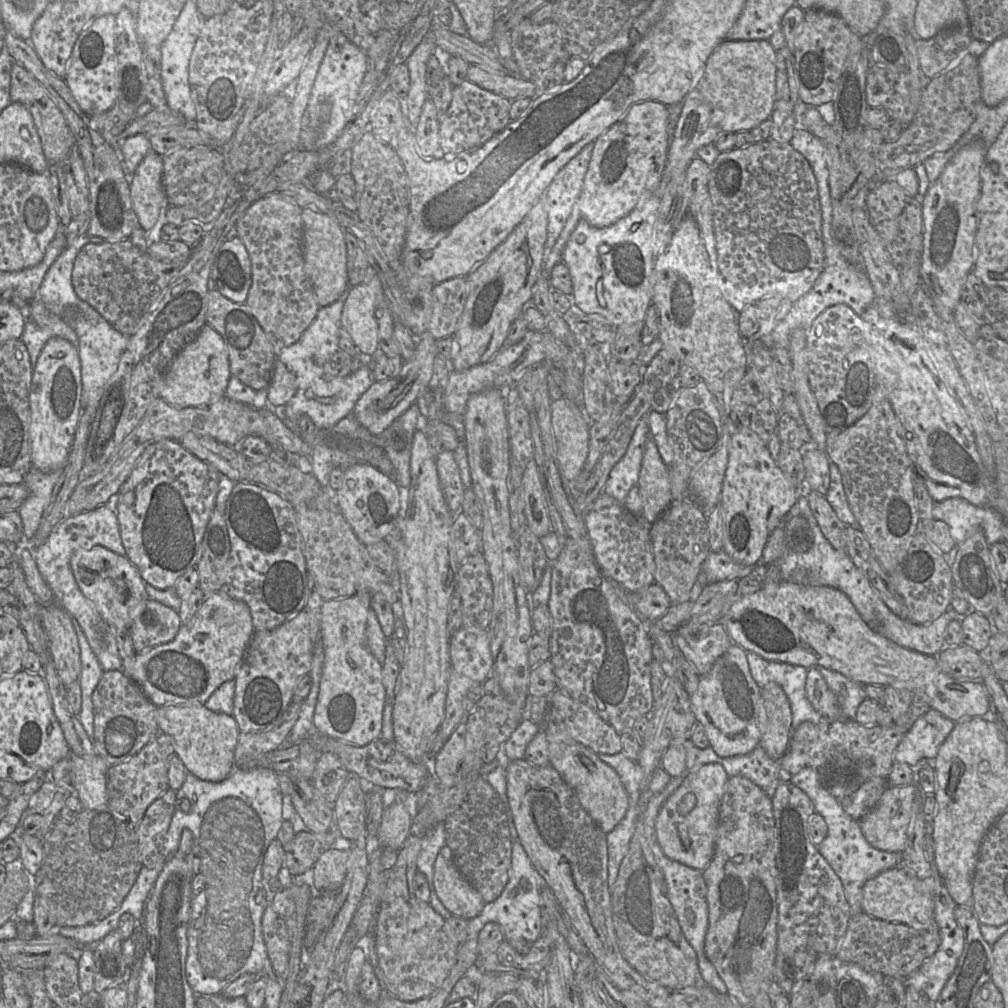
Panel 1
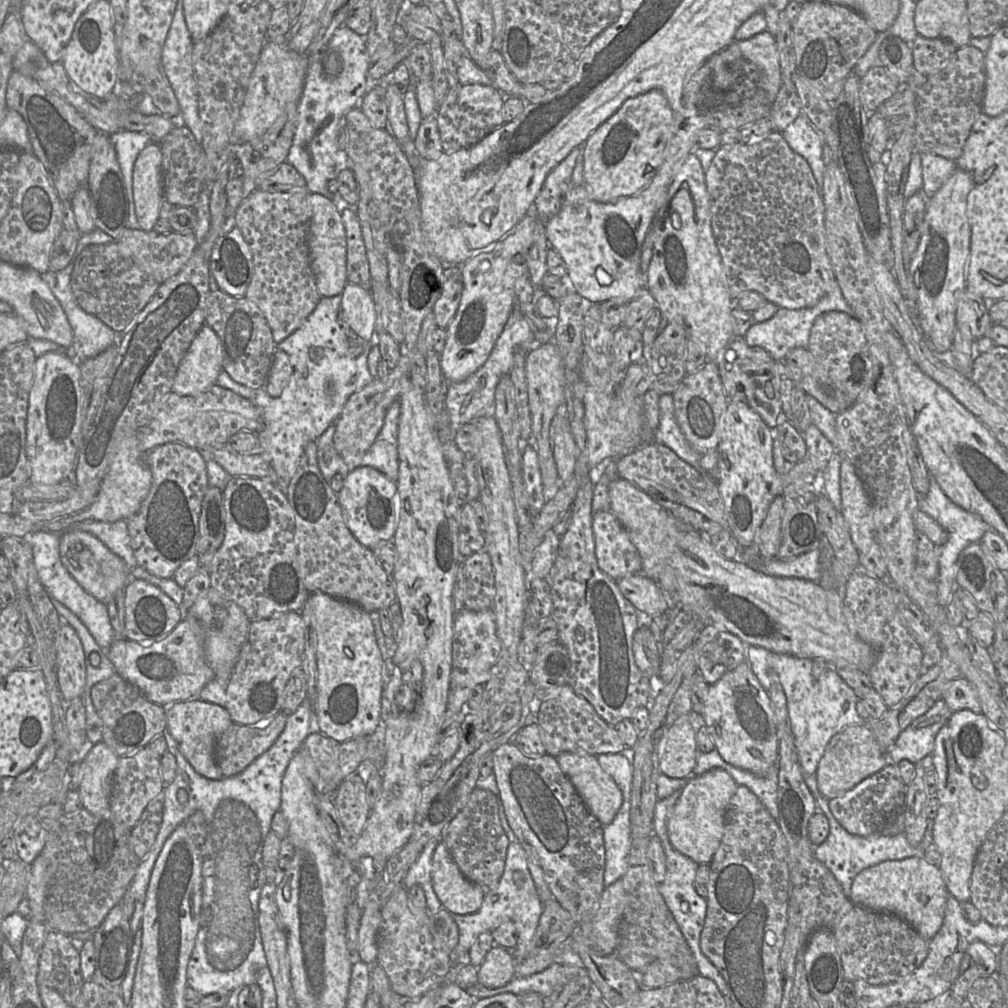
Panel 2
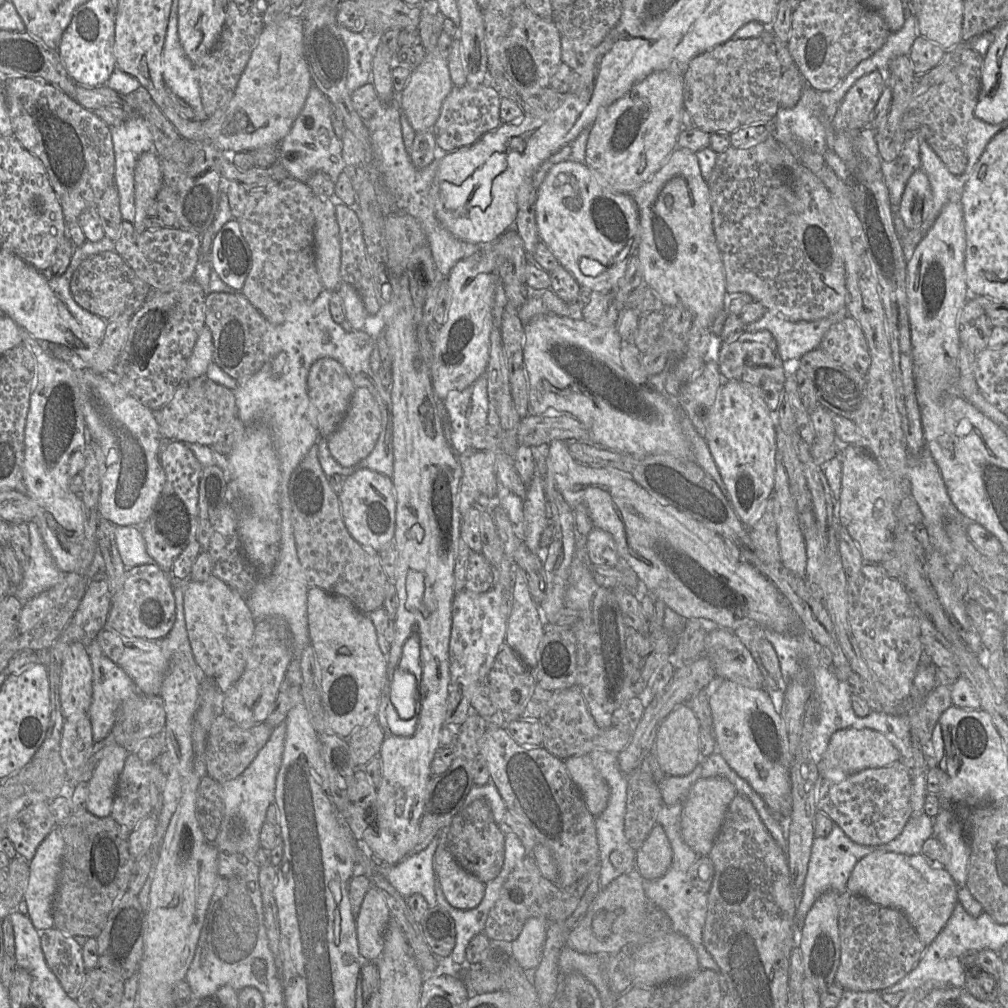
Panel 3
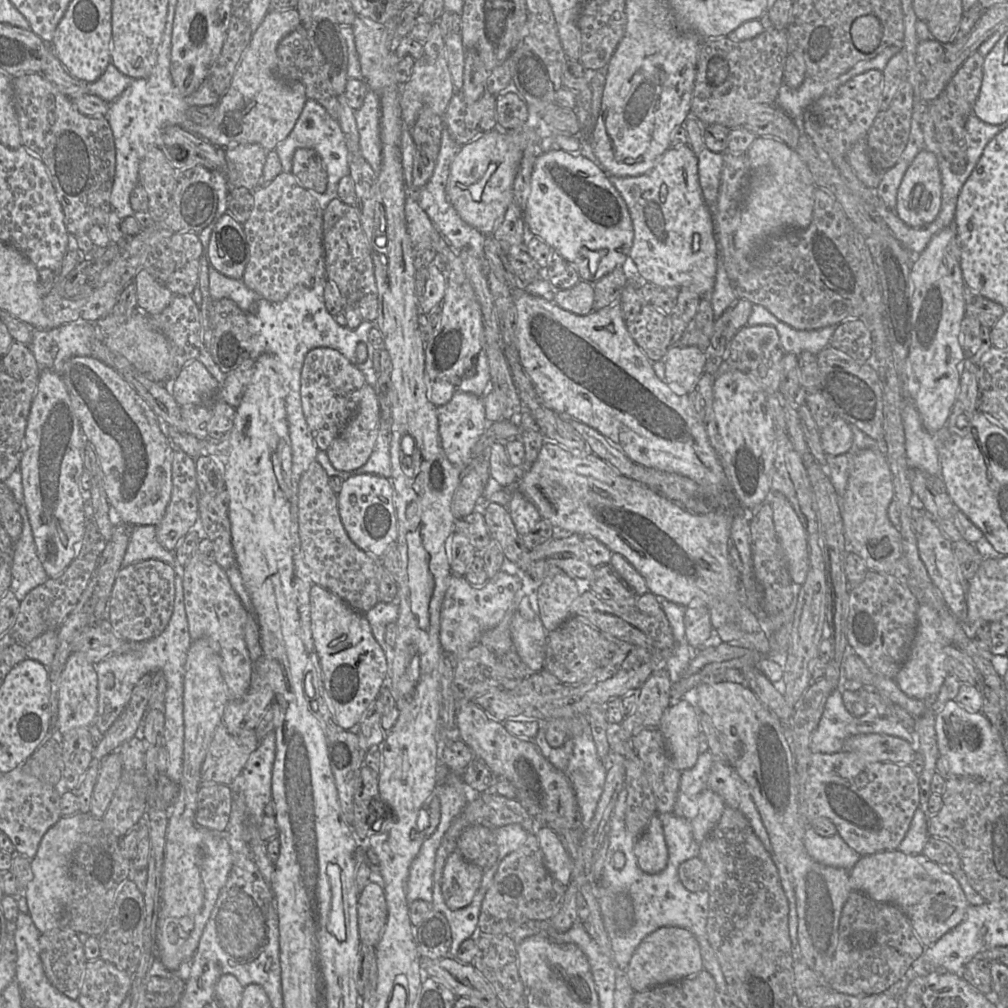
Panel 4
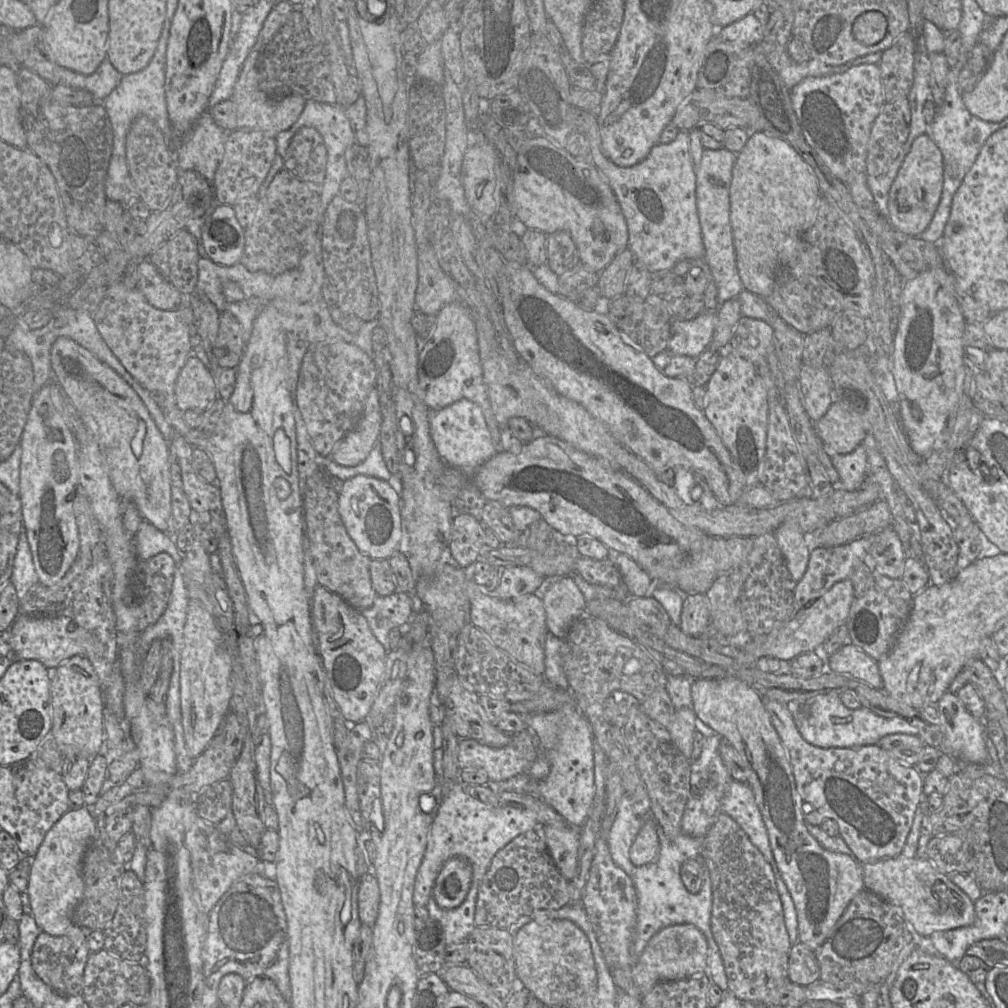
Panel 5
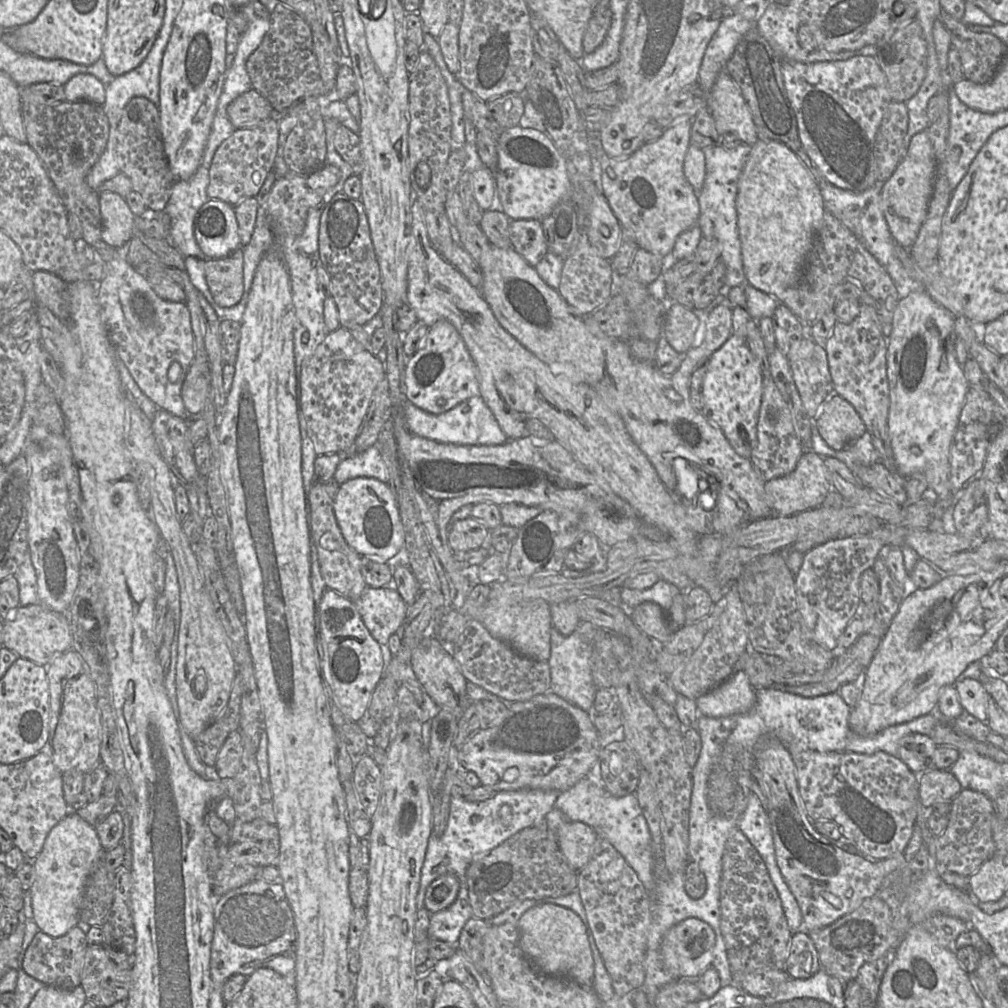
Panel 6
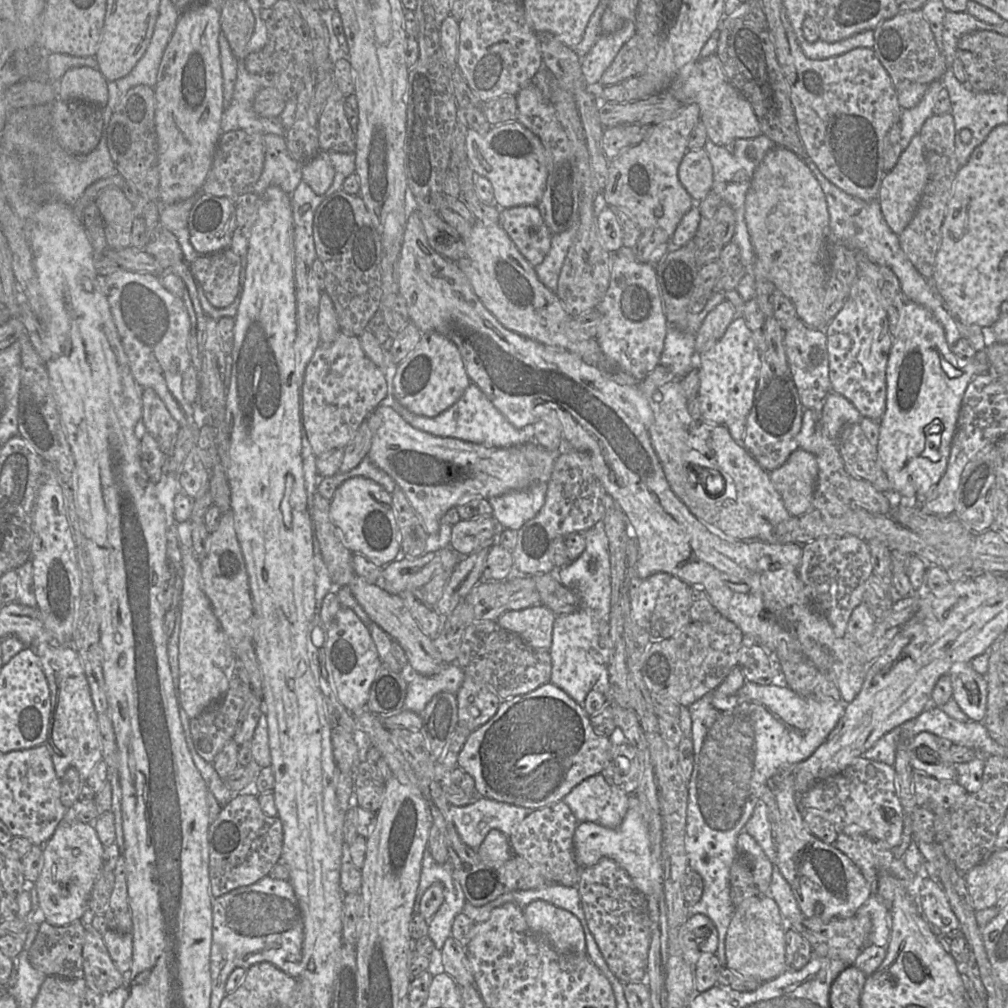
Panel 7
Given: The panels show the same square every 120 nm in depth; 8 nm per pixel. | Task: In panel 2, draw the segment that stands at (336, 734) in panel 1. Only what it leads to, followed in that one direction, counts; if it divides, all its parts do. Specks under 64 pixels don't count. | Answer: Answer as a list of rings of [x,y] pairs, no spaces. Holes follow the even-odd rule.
[[[321,591],[311,592],[307,603],[312,608],[316,631],[315,729],[337,743],[372,736],[381,725],[385,660],[377,645],[370,614],[353,602],[329,596]]]

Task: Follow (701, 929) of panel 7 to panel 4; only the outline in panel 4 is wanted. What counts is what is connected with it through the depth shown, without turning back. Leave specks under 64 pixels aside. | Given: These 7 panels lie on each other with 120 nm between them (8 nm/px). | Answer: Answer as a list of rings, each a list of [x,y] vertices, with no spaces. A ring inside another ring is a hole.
[[[661,927],[649,934],[635,950],[625,973],[635,992],[654,986],[690,978],[703,970],[700,946],[695,936],[685,928]]]

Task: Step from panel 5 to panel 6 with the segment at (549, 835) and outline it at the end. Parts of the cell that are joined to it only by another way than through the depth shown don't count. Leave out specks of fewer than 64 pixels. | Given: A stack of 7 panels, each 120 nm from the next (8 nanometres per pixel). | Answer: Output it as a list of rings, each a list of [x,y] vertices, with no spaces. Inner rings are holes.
[[[565,822],[558,831],[559,848],[570,867],[576,872],[581,871],[592,857],[597,832],[582,822]]]

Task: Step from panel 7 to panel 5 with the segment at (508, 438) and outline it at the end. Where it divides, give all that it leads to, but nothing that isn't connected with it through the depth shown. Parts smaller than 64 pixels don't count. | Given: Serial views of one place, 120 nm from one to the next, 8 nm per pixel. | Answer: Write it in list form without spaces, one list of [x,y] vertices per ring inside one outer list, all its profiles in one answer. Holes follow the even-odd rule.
[[[466,398],[441,409],[430,409],[429,427],[440,457],[447,466],[460,470],[470,480],[475,471],[496,453],[482,409]]]

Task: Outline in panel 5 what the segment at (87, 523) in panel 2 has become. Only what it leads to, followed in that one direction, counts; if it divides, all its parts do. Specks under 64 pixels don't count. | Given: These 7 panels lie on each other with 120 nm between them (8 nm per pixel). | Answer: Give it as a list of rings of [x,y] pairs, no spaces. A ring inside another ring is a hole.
[[[143,520],[134,536],[135,552],[139,561],[166,552],[173,558],[176,567],[182,560],[183,554],[178,550],[174,536],[157,529],[150,522]]]

